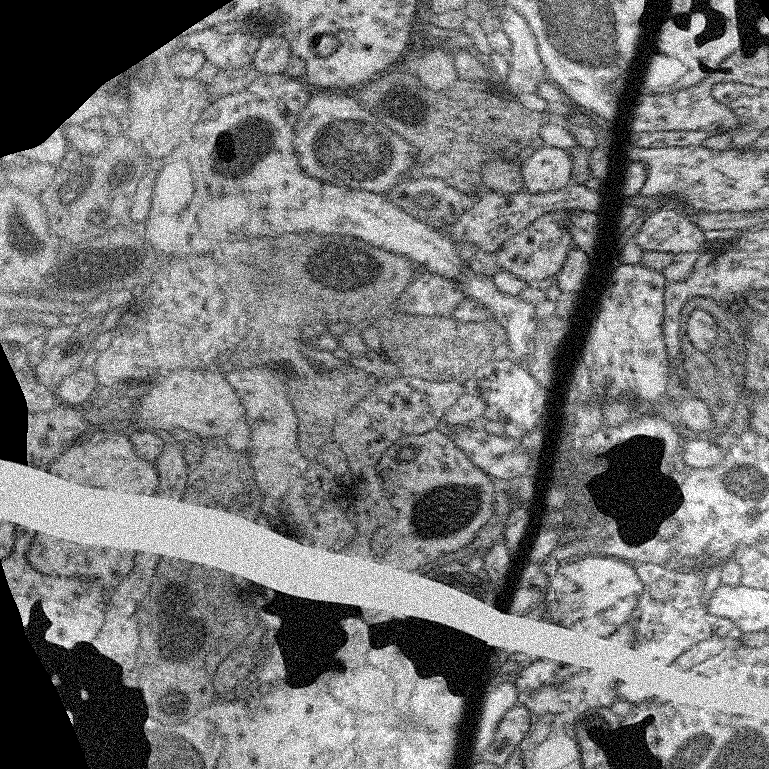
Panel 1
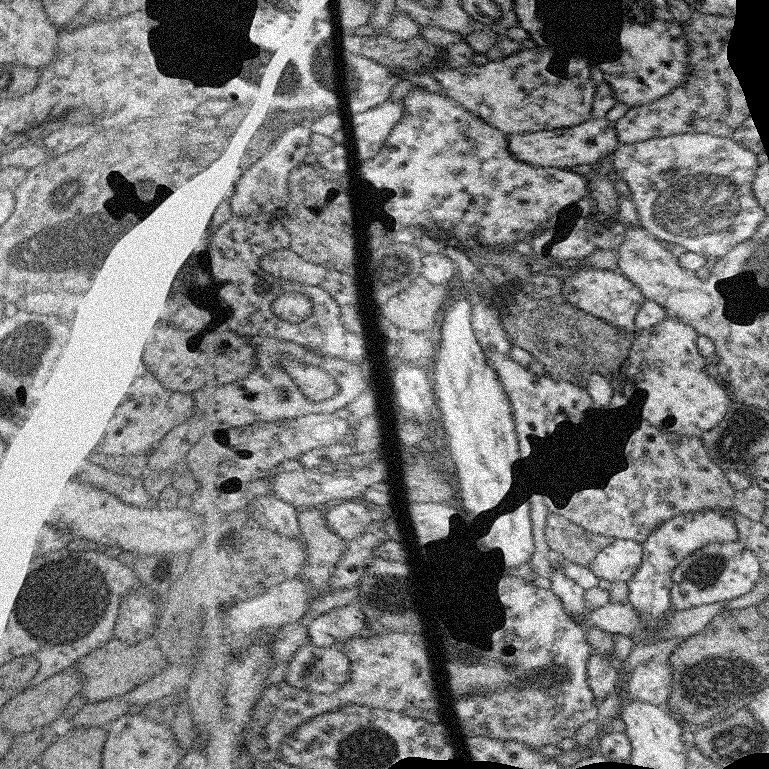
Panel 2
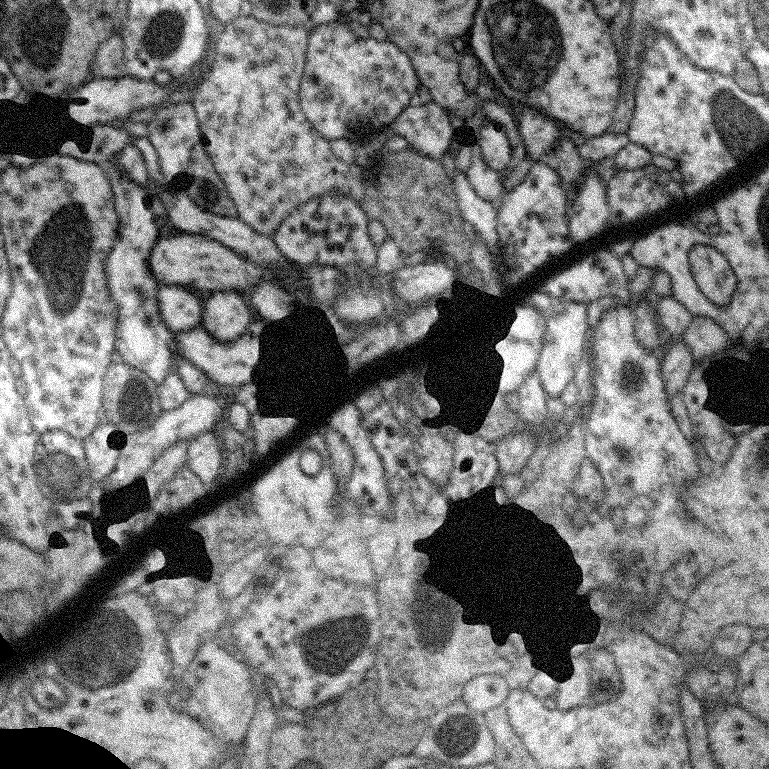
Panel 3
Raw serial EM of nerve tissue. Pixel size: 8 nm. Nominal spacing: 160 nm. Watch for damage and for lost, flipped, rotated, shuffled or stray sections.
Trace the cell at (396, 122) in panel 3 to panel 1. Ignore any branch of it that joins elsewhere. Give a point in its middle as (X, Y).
(625, 345)

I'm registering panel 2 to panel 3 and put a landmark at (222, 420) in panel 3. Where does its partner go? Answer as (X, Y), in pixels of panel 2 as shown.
(377, 510)

